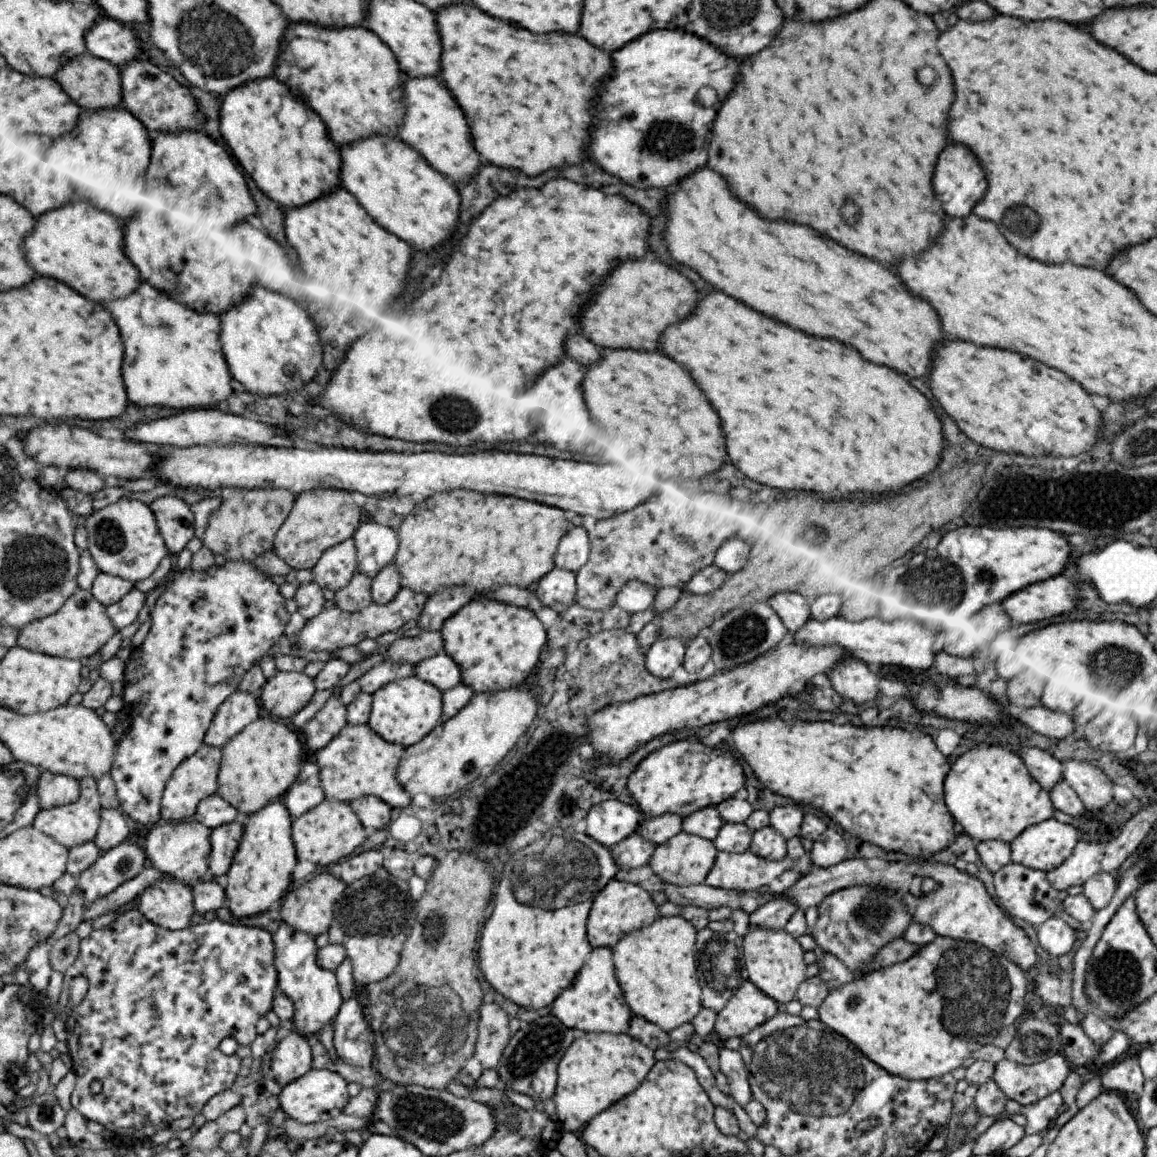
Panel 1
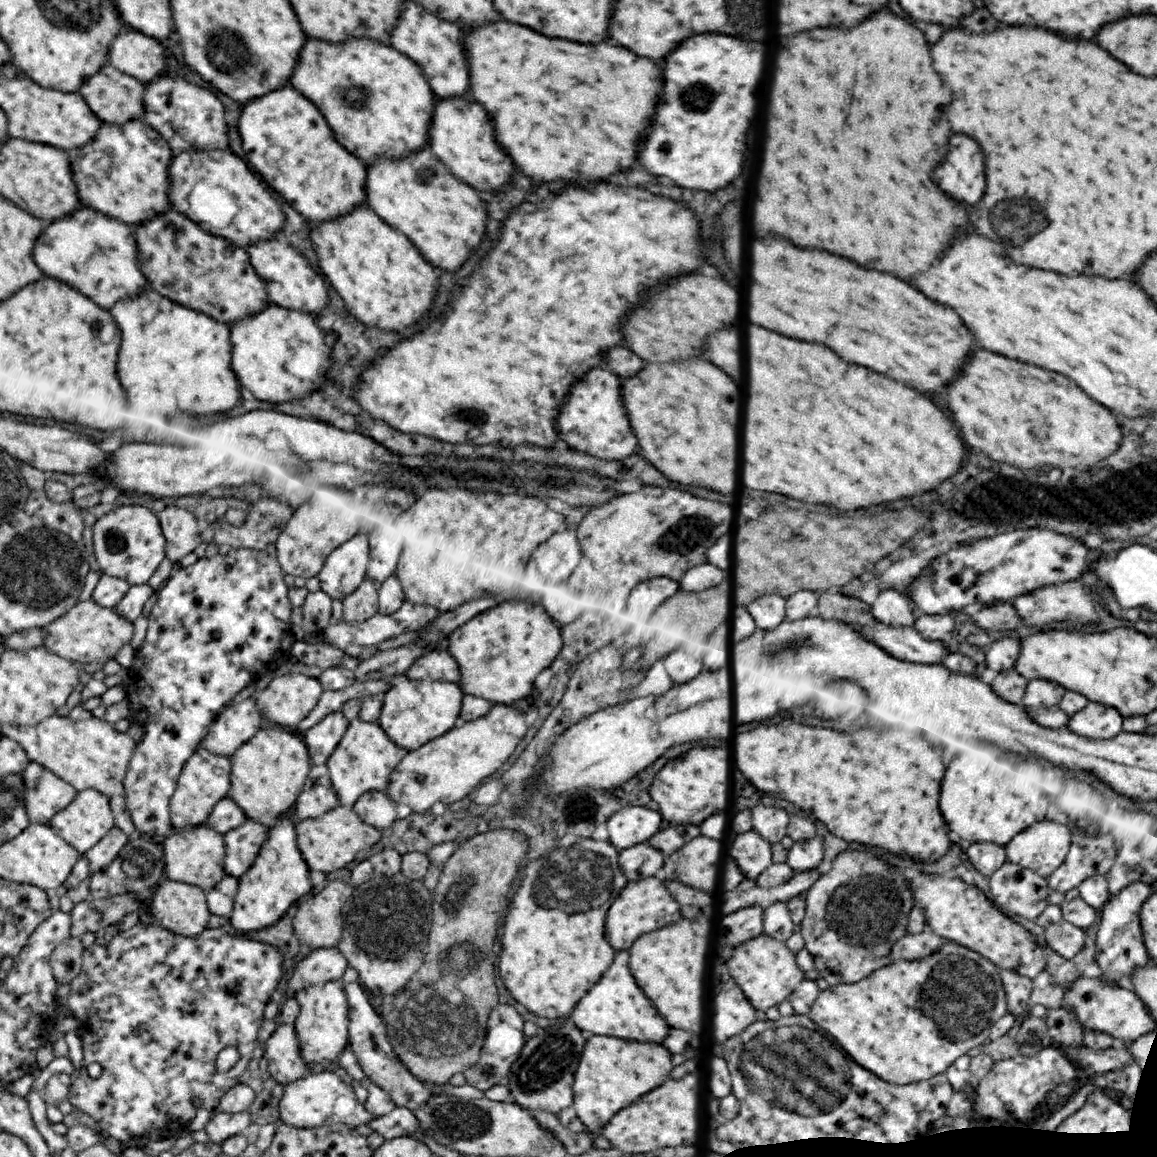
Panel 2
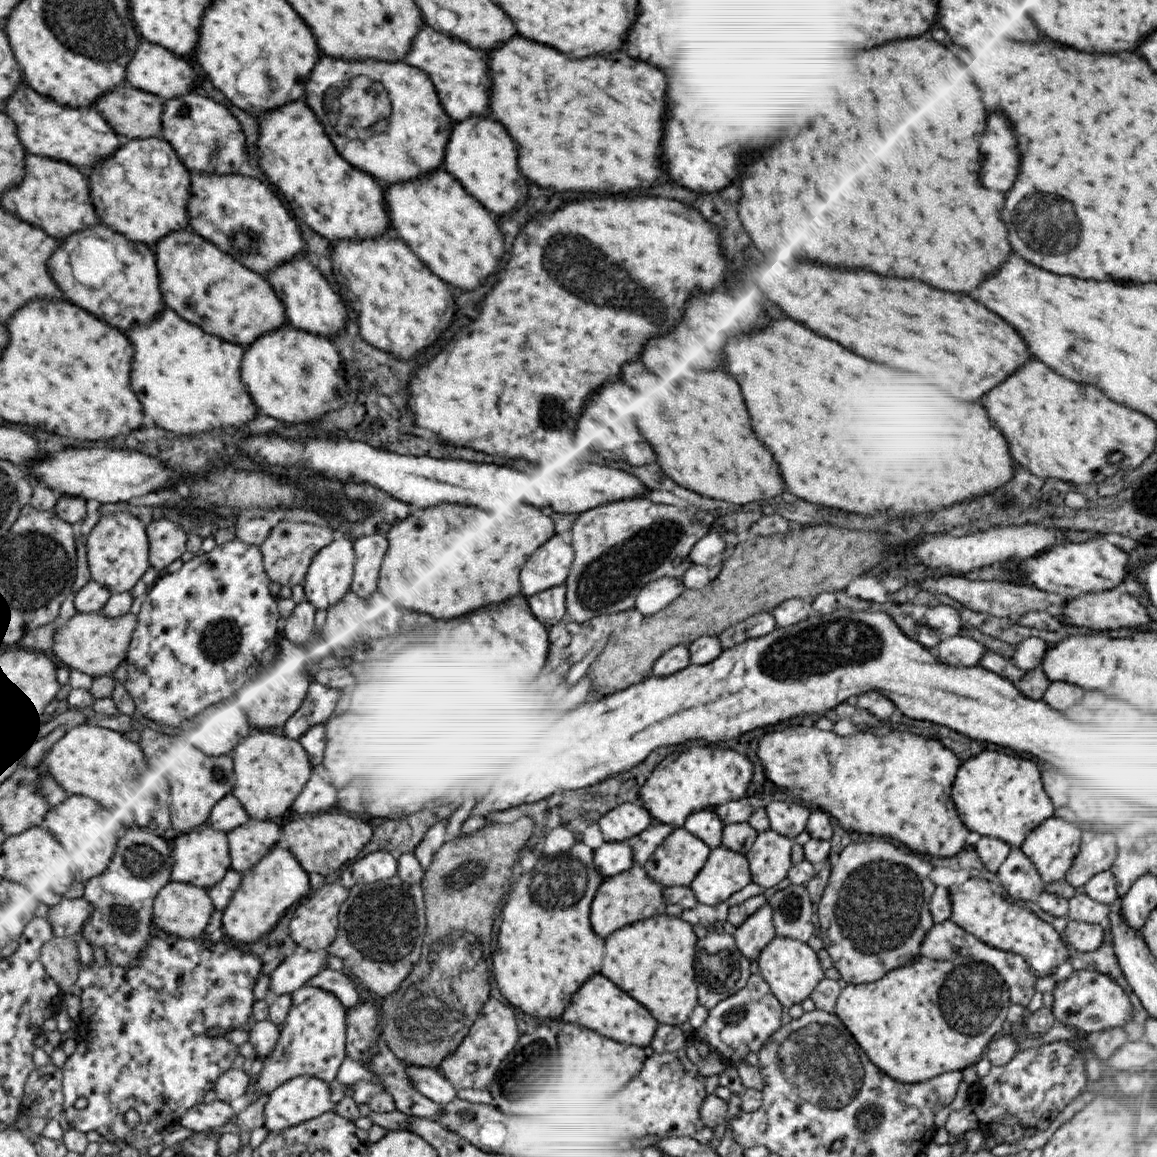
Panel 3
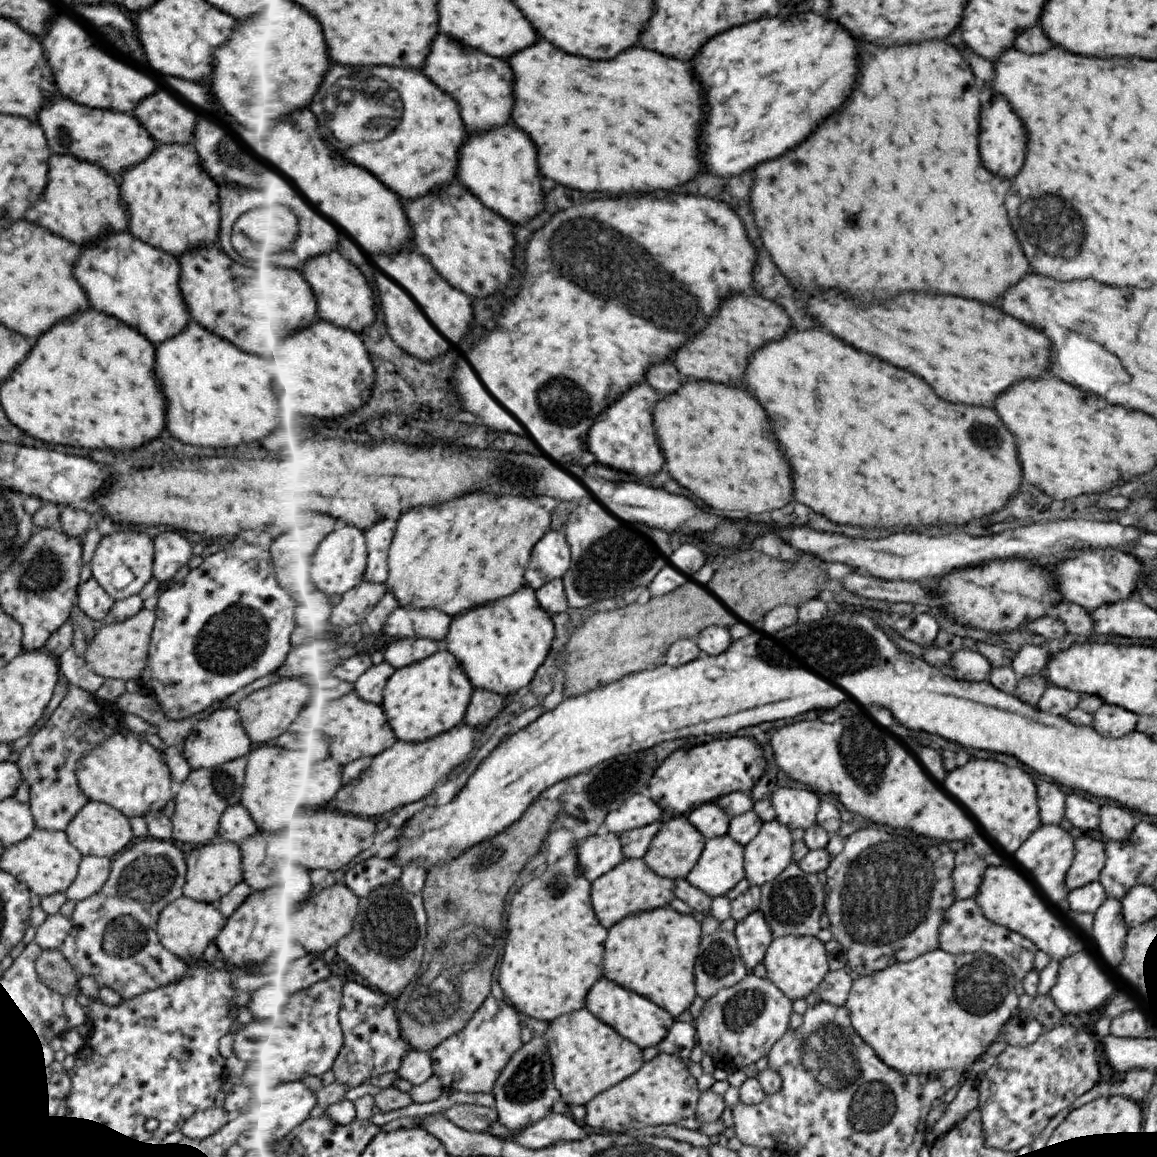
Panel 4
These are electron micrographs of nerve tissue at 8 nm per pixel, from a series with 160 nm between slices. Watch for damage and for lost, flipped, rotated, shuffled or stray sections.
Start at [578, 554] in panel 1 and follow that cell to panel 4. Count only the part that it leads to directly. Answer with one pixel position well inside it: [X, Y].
[549, 558]

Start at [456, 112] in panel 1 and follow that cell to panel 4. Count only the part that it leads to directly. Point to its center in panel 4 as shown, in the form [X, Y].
[501, 168]

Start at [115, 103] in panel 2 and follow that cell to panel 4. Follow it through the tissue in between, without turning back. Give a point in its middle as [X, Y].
[173, 118]

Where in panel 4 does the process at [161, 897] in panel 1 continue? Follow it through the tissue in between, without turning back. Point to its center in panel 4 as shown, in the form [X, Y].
[187, 928]

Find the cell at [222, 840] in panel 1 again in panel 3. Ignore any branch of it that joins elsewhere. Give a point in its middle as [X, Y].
[249, 846]

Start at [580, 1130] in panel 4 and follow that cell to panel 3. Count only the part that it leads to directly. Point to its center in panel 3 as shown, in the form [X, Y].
[483, 1127]

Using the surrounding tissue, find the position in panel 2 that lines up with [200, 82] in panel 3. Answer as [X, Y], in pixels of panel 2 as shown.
[201, 77]

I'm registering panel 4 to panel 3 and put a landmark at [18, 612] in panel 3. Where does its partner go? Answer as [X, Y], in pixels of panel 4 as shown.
[25, 613]

